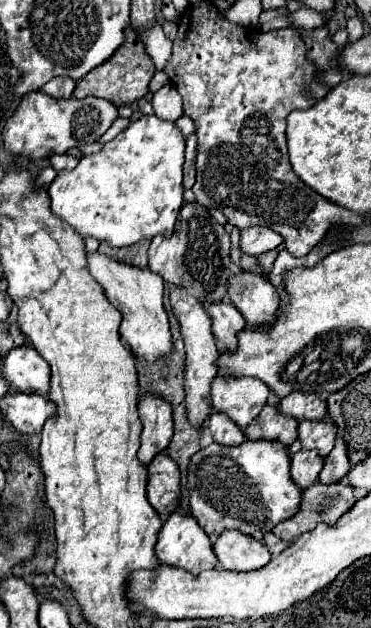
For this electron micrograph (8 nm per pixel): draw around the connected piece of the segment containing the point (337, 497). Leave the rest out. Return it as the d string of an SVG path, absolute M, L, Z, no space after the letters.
M341 482L333 484L313 484L303 490L303 500L299 504L297 514L289 520L277 524L271 532L287 542L293 542L303 532L313 530L319 522L335 524L339 516L343 516L355 504L355 488L343 486Z

